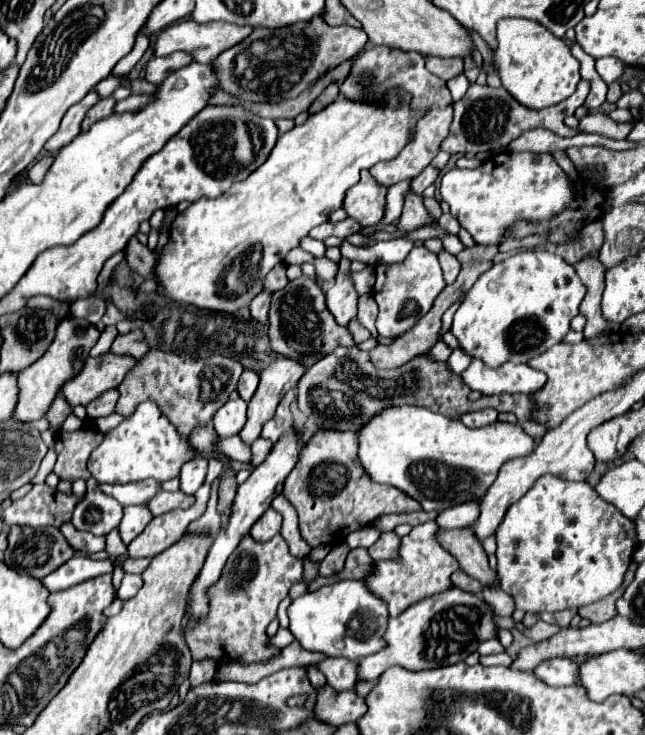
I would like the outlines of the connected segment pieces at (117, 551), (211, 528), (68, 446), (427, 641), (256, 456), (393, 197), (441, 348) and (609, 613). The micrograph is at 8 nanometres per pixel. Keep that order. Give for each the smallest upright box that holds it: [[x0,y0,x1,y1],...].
[[106,530,127,558],[189,480,221,534],[55,428,103,480],[359,588,499,680],[251,438,273,466],[381,180,411,224],[429,340,452,362],[579,588,623,624]]

